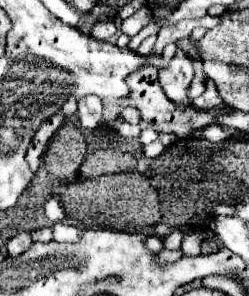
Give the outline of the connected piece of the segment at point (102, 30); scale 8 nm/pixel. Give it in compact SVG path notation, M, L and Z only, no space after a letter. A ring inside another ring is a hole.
M97 22L91 28L91 36L97 40L107 40L107 38L113 38L115 34L117 34L117 26L111 22Z

